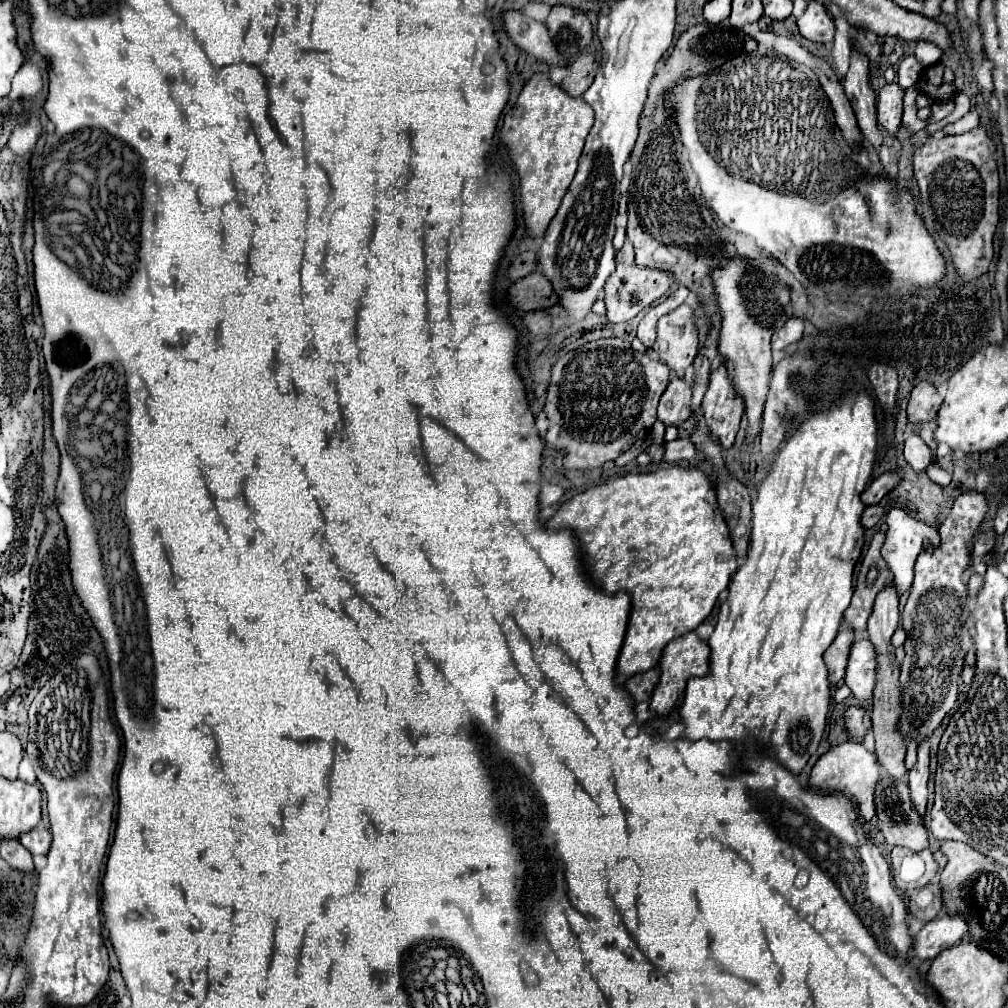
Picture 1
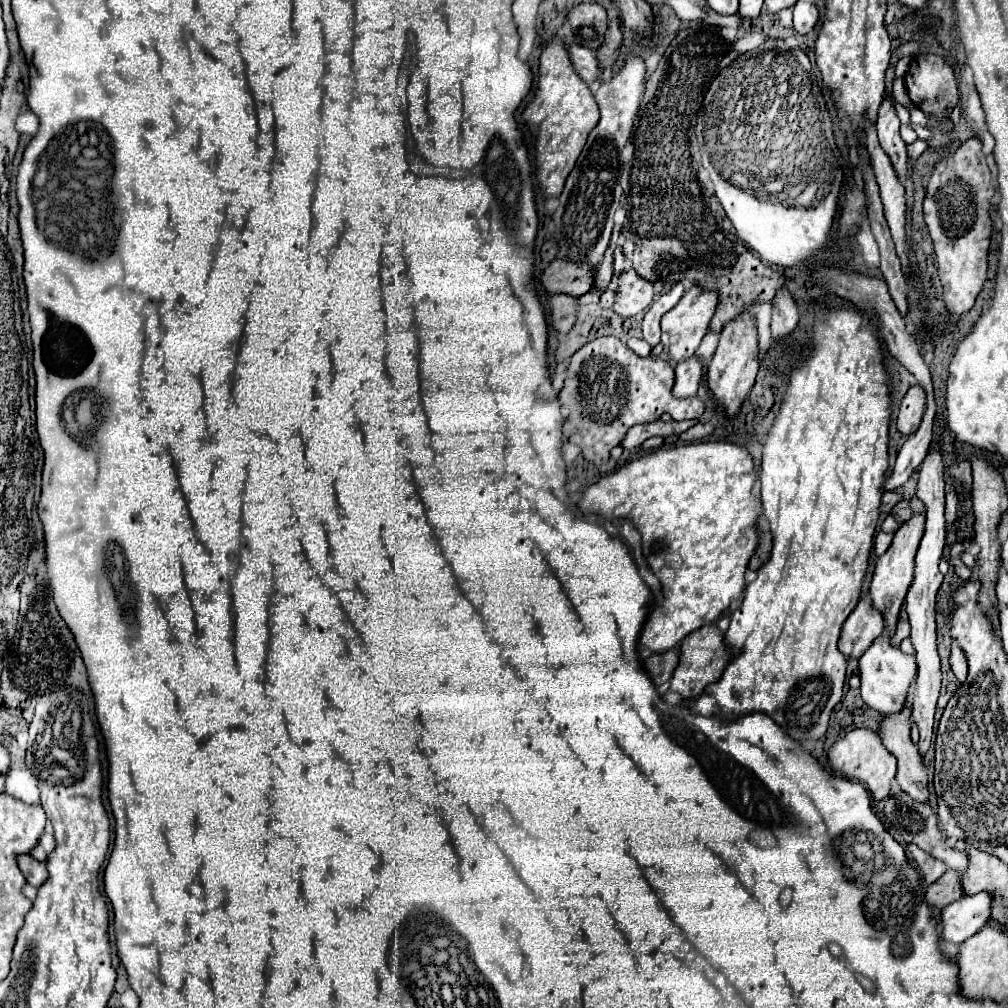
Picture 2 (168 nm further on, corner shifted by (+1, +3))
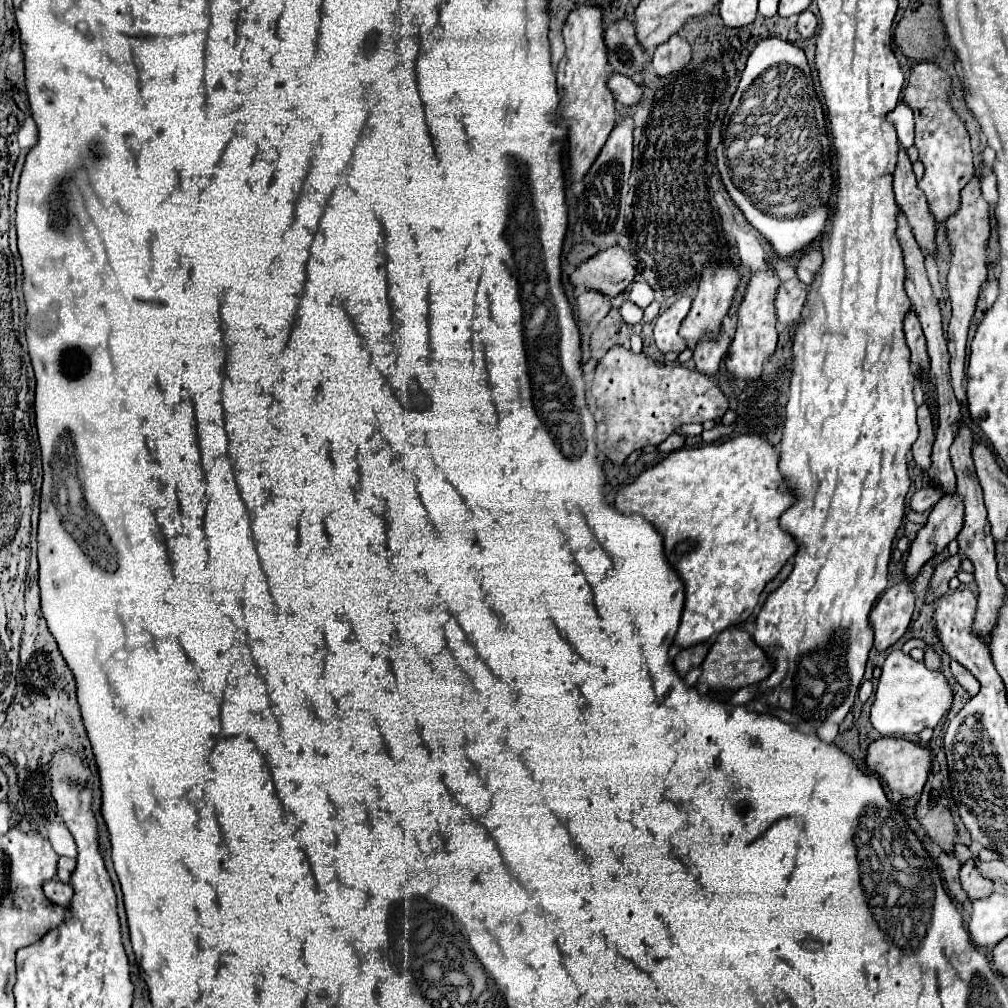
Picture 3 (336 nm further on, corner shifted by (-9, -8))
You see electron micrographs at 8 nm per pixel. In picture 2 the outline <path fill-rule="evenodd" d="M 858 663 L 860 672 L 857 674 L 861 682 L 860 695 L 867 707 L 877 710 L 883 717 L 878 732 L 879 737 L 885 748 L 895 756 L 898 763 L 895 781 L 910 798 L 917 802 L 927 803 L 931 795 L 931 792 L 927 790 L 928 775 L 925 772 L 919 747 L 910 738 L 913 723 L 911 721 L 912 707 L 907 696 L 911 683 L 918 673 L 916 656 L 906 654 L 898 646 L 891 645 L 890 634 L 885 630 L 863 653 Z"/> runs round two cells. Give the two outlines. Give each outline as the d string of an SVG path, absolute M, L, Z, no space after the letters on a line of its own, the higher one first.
M883 631L880 636L873 641L870 648L863 653L859 659L860 672L860 695L867 707L877 710L884 718L891 714L898 714L910 704L908 699L909 688L918 673L916 656L906 654L898 646L890 644L890 634Z
M908 704L902 712L884 717L878 733L885 748L897 760L896 783L913 800L927 803L931 795L927 790L928 775L919 747L910 738L911 709L911 704Z

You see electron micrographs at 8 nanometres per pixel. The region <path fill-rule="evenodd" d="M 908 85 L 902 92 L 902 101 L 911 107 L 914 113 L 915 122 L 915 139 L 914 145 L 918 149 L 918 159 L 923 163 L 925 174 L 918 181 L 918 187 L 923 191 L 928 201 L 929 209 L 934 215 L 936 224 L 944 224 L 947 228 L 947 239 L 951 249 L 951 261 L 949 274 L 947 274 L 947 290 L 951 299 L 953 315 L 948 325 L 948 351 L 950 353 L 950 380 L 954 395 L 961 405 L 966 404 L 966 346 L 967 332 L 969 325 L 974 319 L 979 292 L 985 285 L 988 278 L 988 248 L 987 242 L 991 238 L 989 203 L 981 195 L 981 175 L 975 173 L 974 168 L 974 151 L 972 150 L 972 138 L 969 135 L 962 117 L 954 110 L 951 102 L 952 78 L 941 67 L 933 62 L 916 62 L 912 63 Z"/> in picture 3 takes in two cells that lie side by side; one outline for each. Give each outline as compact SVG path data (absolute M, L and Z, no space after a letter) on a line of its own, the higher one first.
M916 62L912 63L908 79L901 97L914 113L914 145L918 149L918 159L925 168L918 187L928 201L936 224L944 224L958 209L961 190L975 174L973 141L963 125L962 117L952 106L952 78L947 72L933 62Z
M973 174L963 187L960 193L960 204L958 209L952 213L949 218L944 221L947 228L947 239L949 239L949 247L951 249L951 261L949 274L947 274L947 290L951 299L953 315L948 325L948 351L950 353L950 380L954 395L961 405L966 404L966 346L967 332L969 325L974 319L979 292L981 287L985 285L988 278L988 248L987 242L991 238L989 203L983 195L981 195L981 175Z

